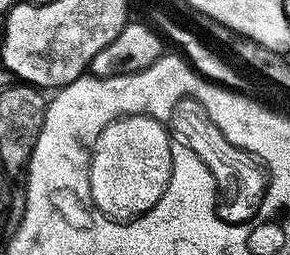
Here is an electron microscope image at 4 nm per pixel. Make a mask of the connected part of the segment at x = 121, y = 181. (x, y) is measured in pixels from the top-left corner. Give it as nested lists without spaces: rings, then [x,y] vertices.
[[[133,114],[112,121],[100,133],[90,154],[89,178],[91,179],[92,199],[97,209],[103,211],[106,217],[119,221],[136,220],[139,214],[150,210],[159,201],[159,195],[163,195],[167,187],[174,152],[175,145],[171,140],[170,130],[155,118],[145,114]]]

